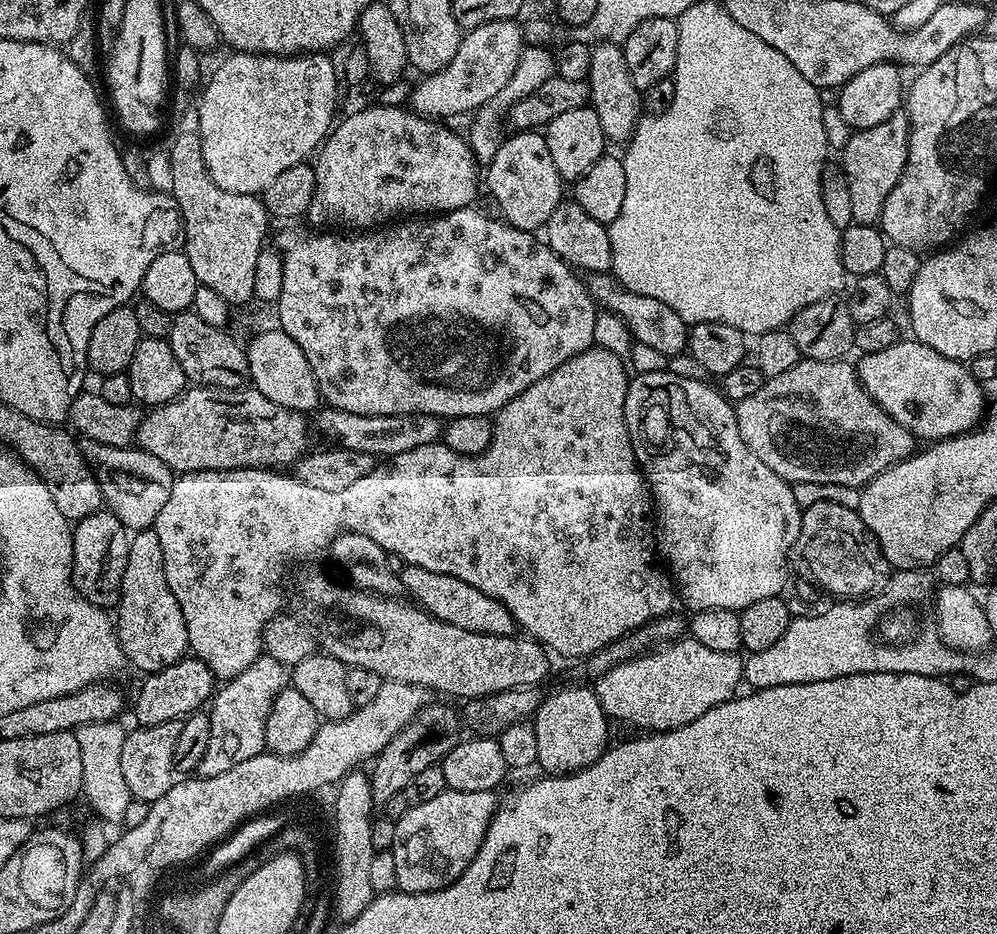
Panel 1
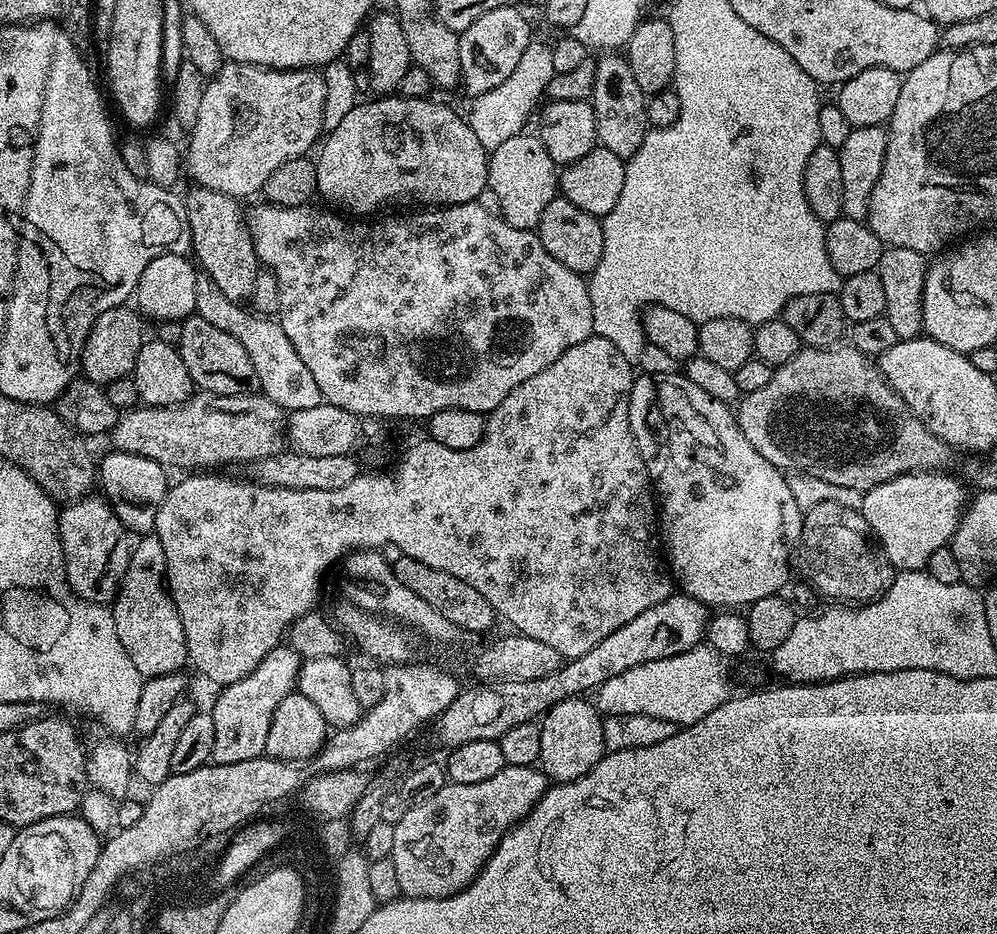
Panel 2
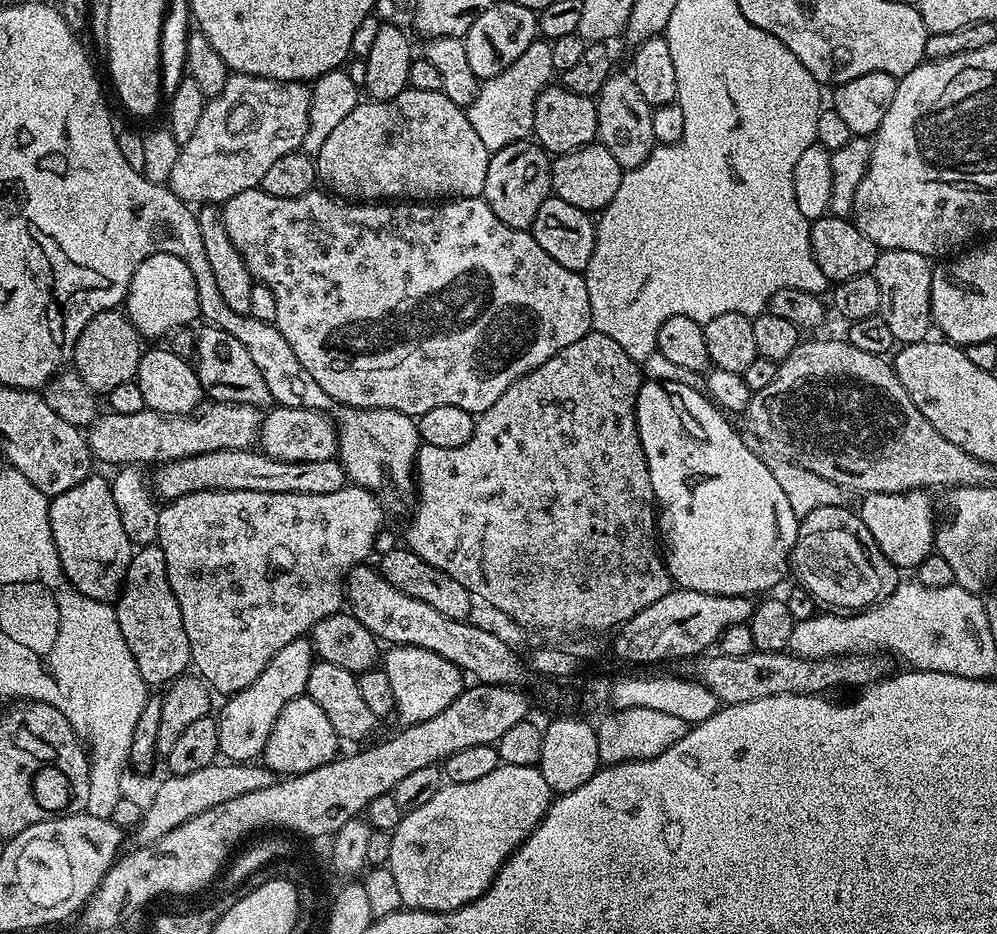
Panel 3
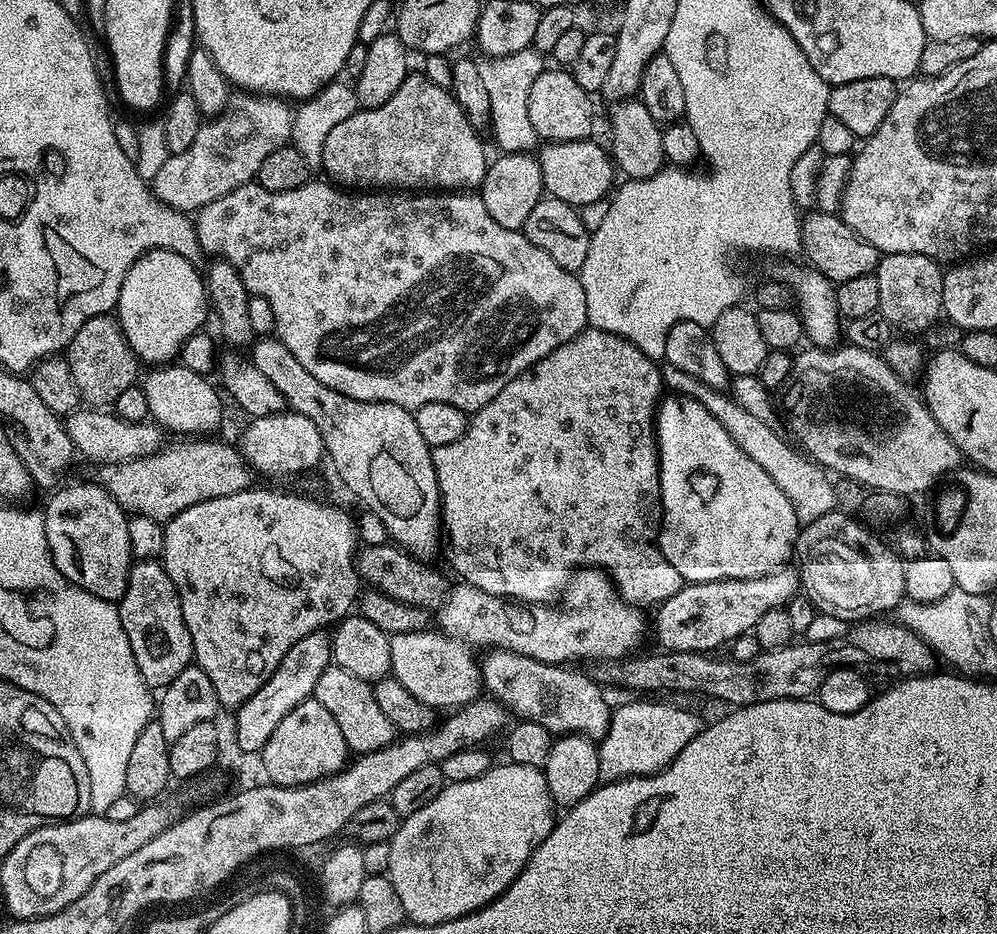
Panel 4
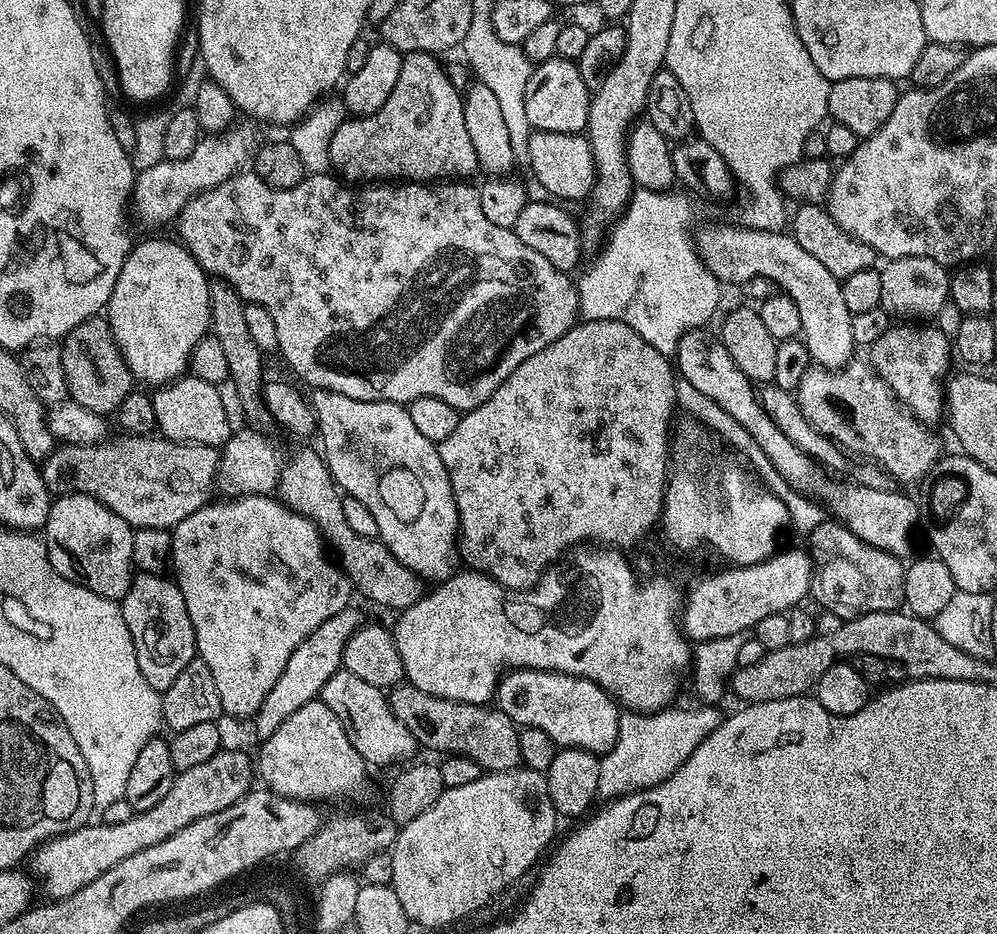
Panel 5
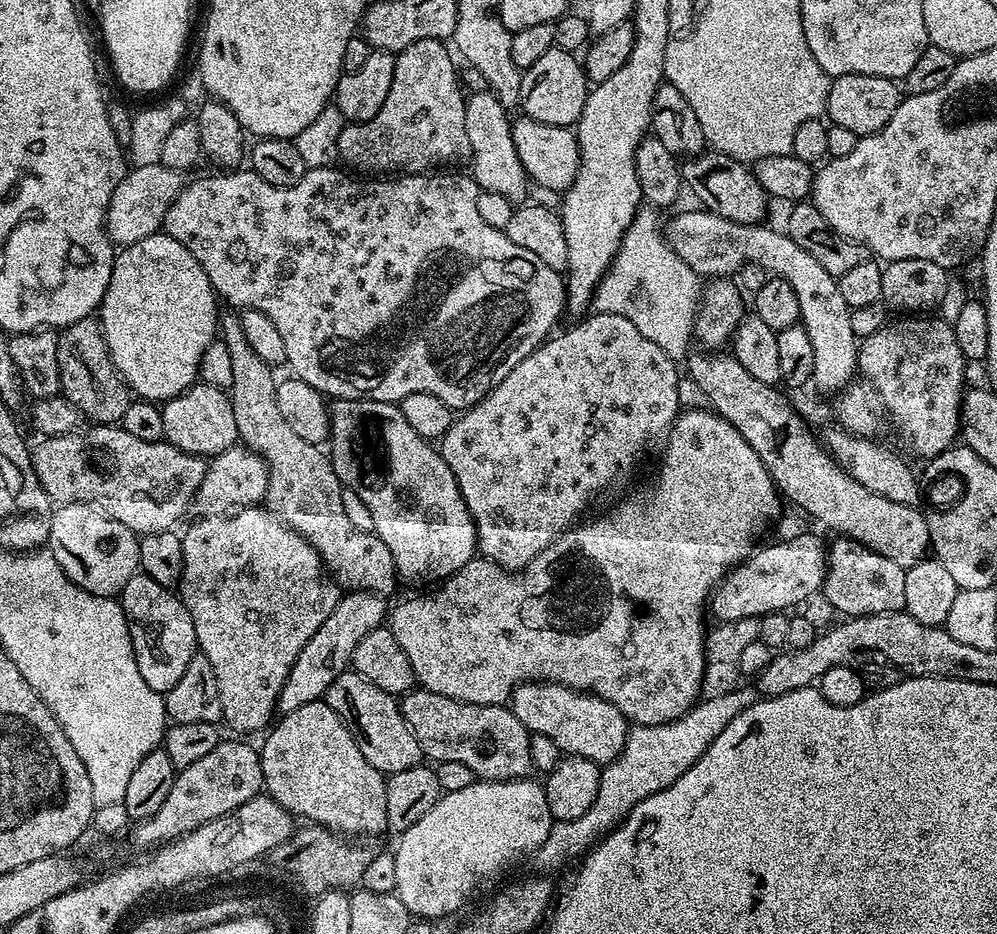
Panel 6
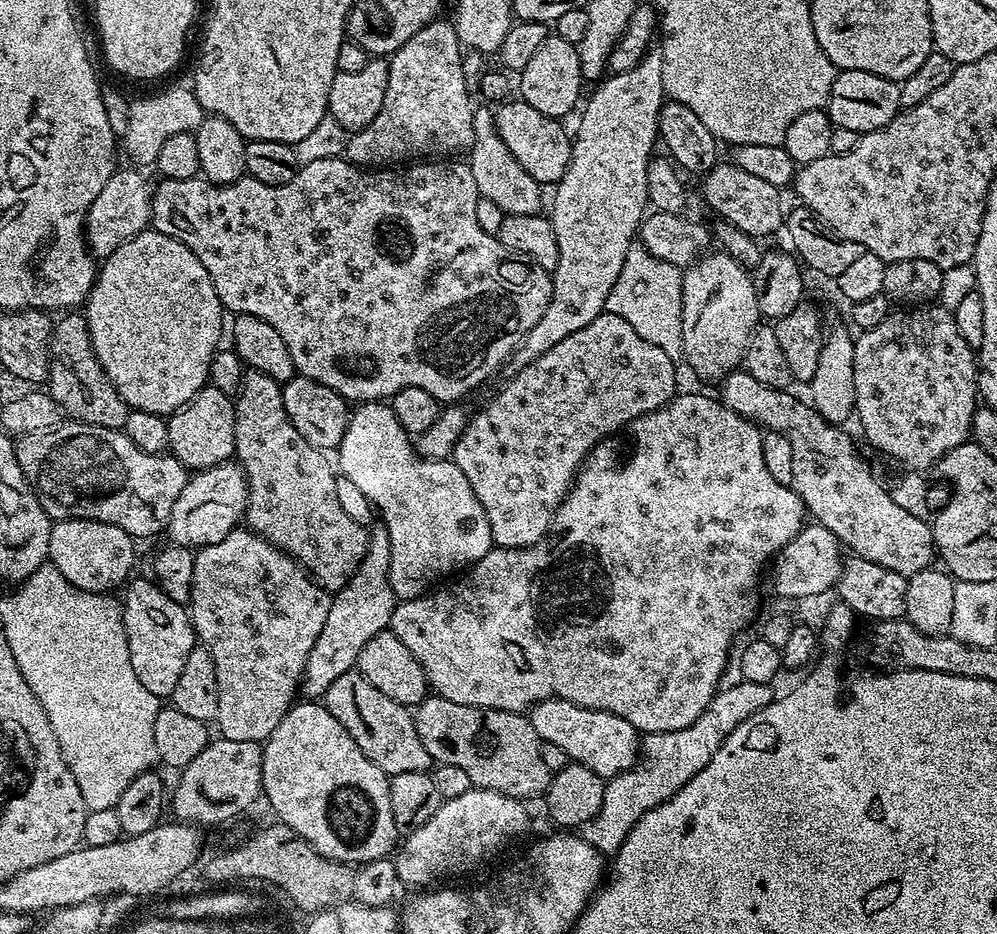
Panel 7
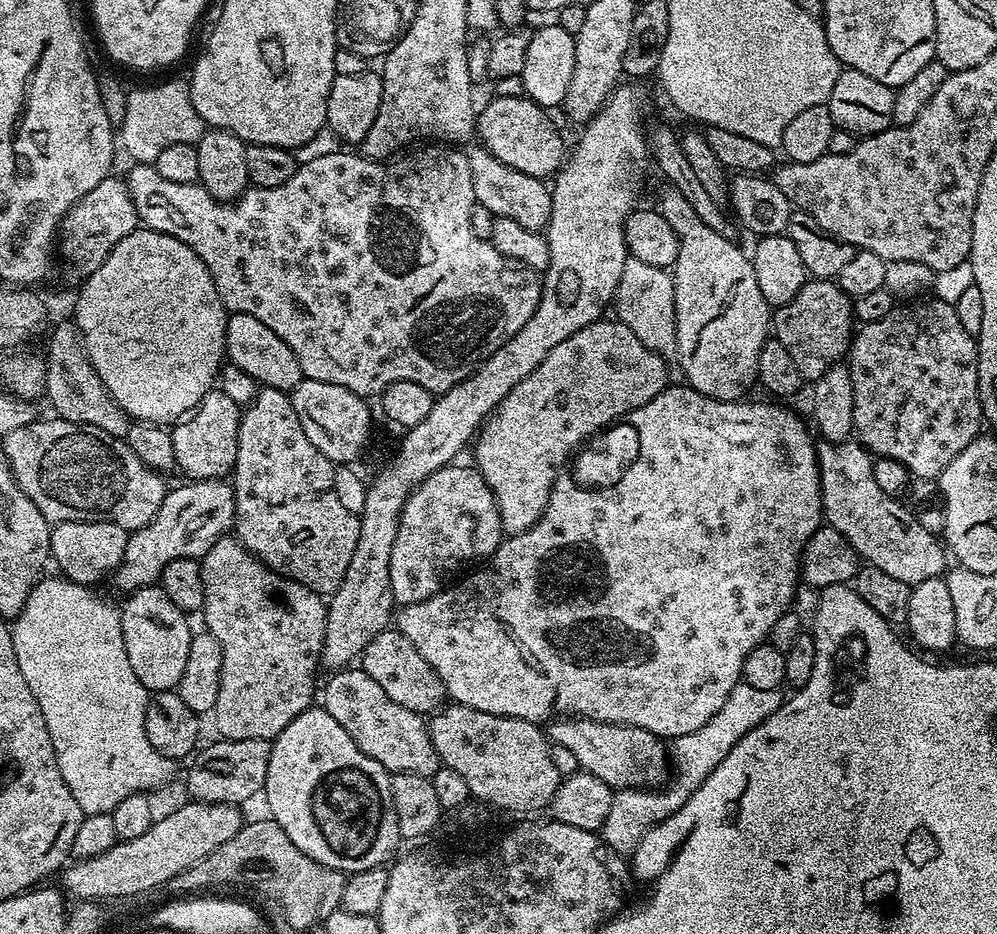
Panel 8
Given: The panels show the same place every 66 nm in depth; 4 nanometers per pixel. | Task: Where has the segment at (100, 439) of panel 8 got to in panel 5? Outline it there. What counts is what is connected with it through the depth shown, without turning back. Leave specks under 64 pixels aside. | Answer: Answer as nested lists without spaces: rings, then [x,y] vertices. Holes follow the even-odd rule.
[[[159,434],[105,439],[98,444],[63,444],[53,448],[47,460],[42,464],[42,475],[49,489],[81,492],[98,498],[118,518],[122,518],[135,530],[138,528],[176,527],[182,518],[194,514],[194,510],[204,507],[213,499],[212,488],[217,487],[220,474],[221,453],[210,446],[201,444],[183,444],[177,440],[165,440]]]

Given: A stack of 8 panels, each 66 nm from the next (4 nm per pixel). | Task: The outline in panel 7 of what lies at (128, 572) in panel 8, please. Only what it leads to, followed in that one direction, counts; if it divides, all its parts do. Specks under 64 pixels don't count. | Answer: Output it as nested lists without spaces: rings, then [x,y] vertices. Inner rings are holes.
[[[225,462],[213,468],[201,468],[189,479],[178,496],[178,502],[174,502],[174,510],[170,510],[167,539],[193,550],[222,542],[222,538],[226,538],[226,534],[230,534],[244,520],[247,508],[248,479],[239,463]]]

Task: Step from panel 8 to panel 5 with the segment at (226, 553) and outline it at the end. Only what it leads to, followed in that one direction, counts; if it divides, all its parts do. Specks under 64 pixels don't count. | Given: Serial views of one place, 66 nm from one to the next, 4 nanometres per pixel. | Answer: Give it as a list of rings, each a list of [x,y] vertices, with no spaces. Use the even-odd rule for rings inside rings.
[[[272,494],[238,496],[224,498],[221,501],[221,504],[209,502],[204,507],[194,510],[194,514],[182,518],[182,522],[178,522],[176,527],[171,529],[172,563],[170,568],[173,573],[176,571],[174,579],[176,585],[182,590],[182,598],[186,602],[186,614],[190,614],[190,622],[194,626],[198,658],[202,662],[206,662],[206,666],[210,666],[210,674],[218,686],[222,713],[225,717],[237,716],[238,719],[244,720],[247,716],[248,719],[255,717],[262,702],[266,702],[266,694],[270,694],[274,682],[278,682],[282,670],[286,670],[286,662],[290,662],[290,654],[294,654],[294,650],[298,650],[298,642],[302,642],[307,636],[314,634],[314,630],[318,630],[318,626],[322,626],[322,622],[326,622],[326,618],[334,618],[334,614],[349,607],[353,603],[354,589],[348,575],[344,573],[344,569],[326,551],[326,541],[316,523],[310,518],[298,515],[293,508],[285,506],[279,498]]]

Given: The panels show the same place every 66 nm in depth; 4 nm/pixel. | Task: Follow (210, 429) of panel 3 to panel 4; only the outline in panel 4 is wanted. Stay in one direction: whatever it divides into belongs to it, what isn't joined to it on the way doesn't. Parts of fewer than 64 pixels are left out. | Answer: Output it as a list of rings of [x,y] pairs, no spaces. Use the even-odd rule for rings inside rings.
[[[81,406],[75,412],[69,412],[64,420],[64,428],[70,434],[70,440],[77,453],[81,457],[84,455],[88,460],[94,460],[94,464],[98,466],[121,464],[127,460],[149,456],[160,451],[165,443],[165,433],[159,424],[148,420],[126,422],[118,418],[115,411],[101,410],[96,406]]]

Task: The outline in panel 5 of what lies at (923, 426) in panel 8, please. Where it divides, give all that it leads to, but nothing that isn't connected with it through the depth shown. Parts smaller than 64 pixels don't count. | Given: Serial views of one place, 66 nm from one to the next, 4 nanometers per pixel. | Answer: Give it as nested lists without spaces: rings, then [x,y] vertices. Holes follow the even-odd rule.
[[[896,322],[893,323],[887,330],[886,334],[882,334],[882,338],[878,338],[878,342],[874,342],[870,349],[870,363],[872,365],[872,369],[876,371],[881,378],[886,382],[886,386],[890,386],[890,390],[895,392],[896,397],[900,399],[901,404],[904,404],[916,417],[923,422],[923,424],[927,424],[929,426],[935,425],[934,422],[936,419],[943,417],[946,412],[946,381],[949,379],[950,371],[948,372],[948,367],[951,366],[952,360],[954,364],[954,344],[951,339],[948,338],[946,334],[942,332],[936,326],[930,326],[930,328],[923,328],[925,326],[920,322]]]

